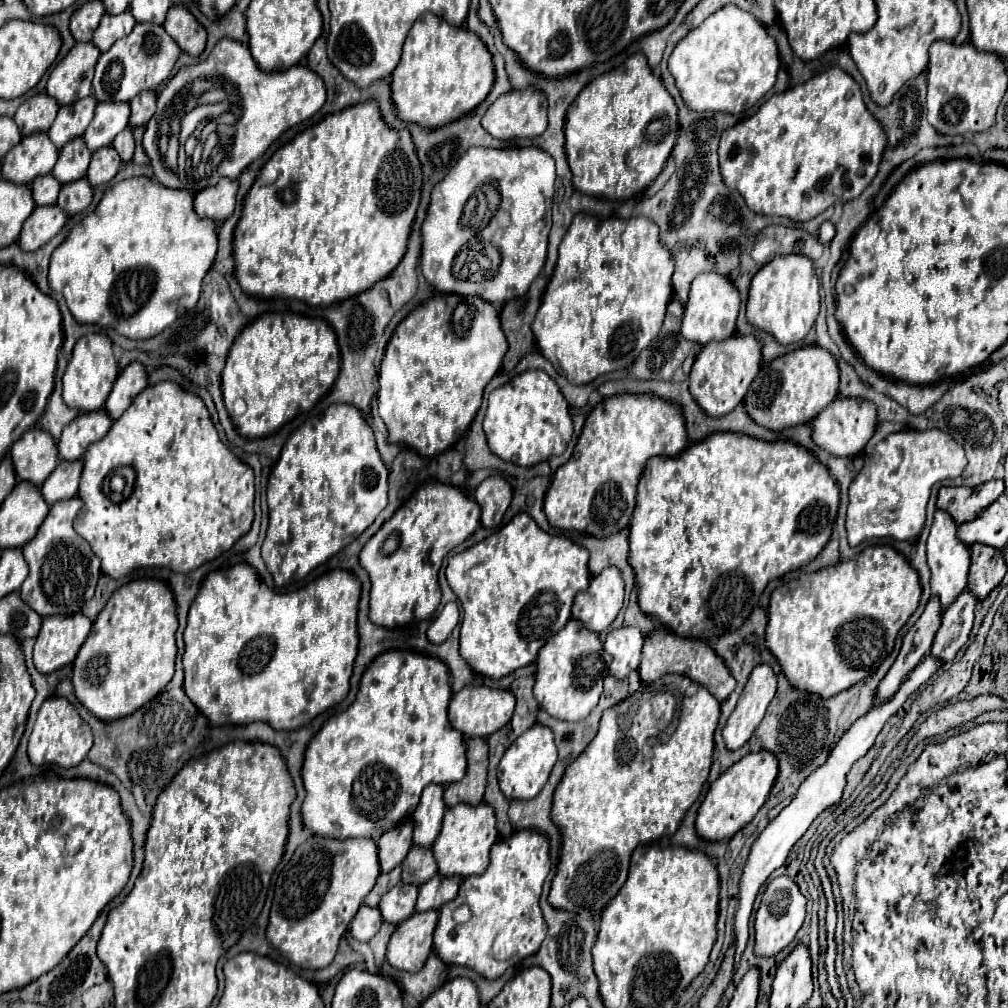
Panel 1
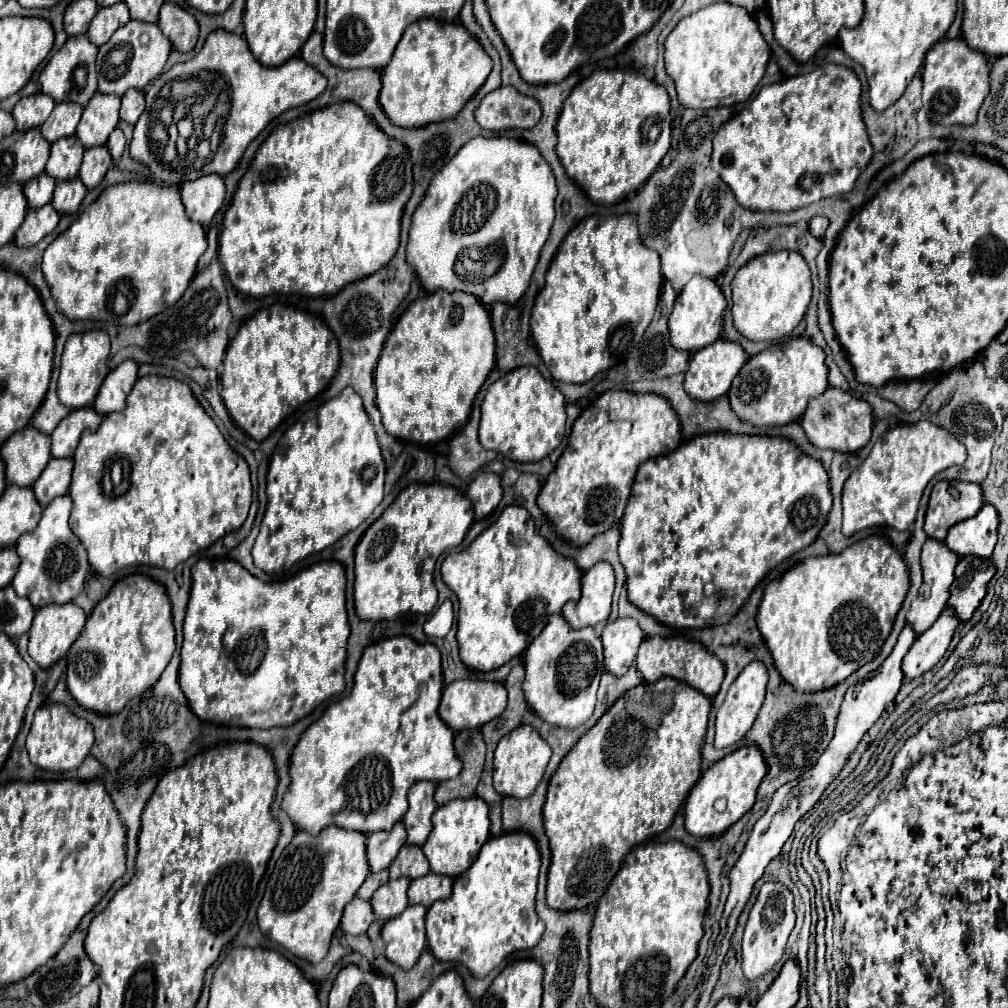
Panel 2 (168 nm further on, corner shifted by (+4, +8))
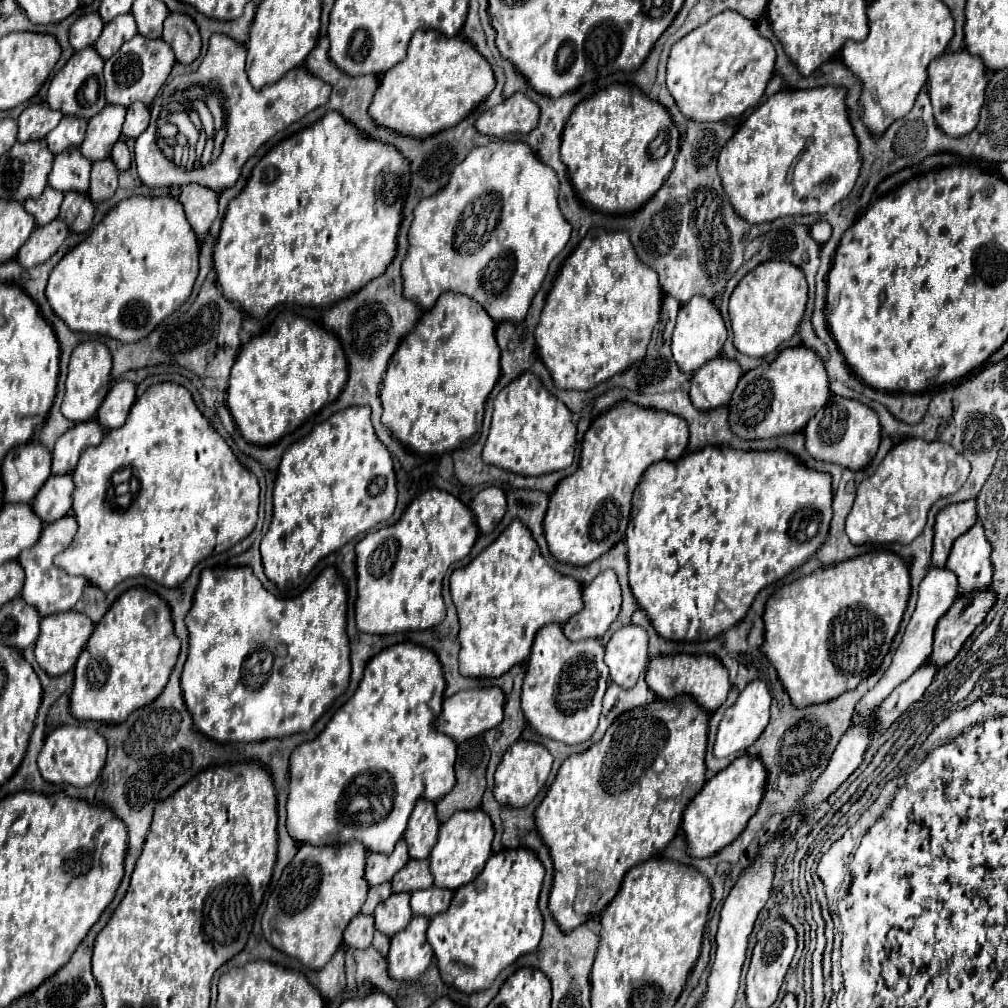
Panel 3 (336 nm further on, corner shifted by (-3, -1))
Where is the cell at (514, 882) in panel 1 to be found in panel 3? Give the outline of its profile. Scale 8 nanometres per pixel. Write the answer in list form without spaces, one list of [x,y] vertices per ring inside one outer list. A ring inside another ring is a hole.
[[[523,847],[503,849],[489,857],[475,881],[455,891],[447,913],[435,915],[427,931],[445,983],[463,993],[489,989],[505,967],[539,947],[543,917],[539,915],[537,899],[543,877],[545,869],[533,851]]]

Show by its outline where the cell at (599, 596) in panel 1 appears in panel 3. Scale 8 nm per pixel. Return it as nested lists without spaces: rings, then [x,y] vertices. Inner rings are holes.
[[[615,571],[599,573],[583,589],[583,601],[583,611],[573,615],[563,631],[571,641],[581,641],[587,637],[601,639],[621,609],[621,589]]]

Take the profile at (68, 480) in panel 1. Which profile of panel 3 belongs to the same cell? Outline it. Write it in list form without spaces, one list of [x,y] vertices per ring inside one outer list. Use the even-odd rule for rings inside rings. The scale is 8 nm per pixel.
[[[51,475],[41,491],[31,503],[33,511],[43,519],[43,523],[53,523],[71,511],[73,503],[73,475]]]

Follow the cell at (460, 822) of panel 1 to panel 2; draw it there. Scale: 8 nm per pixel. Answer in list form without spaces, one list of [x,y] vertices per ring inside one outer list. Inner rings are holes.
[[[464,798],[464,800],[452,800],[444,806],[440,806],[432,816],[432,832],[422,846],[432,874],[444,874],[450,878],[456,878],[464,874],[472,862],[476,860],[482,844],[490,838],[490,818],[488,818],[488,804],[478,798]]]

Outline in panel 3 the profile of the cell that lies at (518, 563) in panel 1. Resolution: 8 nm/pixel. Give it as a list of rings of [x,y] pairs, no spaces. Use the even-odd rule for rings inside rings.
[[[513,519],[505,531],[469,565],[455,569],[451,575],[451,597],[459,613],[461,625],[461,653],[459,653],[459,671],[467,677],[499,677],[507,673],[513,665],[519,665],[529,659],[535,633],[549,625],[565,625],[571,615],[583,609],[583,587],[579,581],[561,575],[553,569],[541,555],[539,545],[527,531],[527,525]]]

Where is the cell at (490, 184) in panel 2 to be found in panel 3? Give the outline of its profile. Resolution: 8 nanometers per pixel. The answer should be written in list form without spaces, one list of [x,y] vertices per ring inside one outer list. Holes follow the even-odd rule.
[[[513,141],[513,143],[489,143],[485,147],[475,147],[467,159],[463,163],[459,163],[459,167],[455,167],[455,171],[451,173],[451,179],[447,183],[447,187],[443,187],[443,191],[423,199],[417,207],[415,207],[415,219],[411,223],[411,231],[409,231],[409,255],[403,261],[403,295],[407,299],[417,301],[423,309],[431,309],[439,295],[445,291],[453,291],[453,293],[463,293],[471,299],[475,299],[489,315],[493,321],[501,323],[501,321],[513,321],[513,323],[521,323],[527,315],[527,309],[531,305],[533,295],[539,291],[543,277],[547,273],[549,263],[563,251],[563,247],[567,245],[571,235],[571,225],[565,221],[565,217],[561,215],[559,209],[559,179],[555,175],[555,171],[551,171],[551,167],[547,167],[545,163],[539,163],[539,157],[531,151],[531,147],[527,147],[527,143],[521,141]]]

